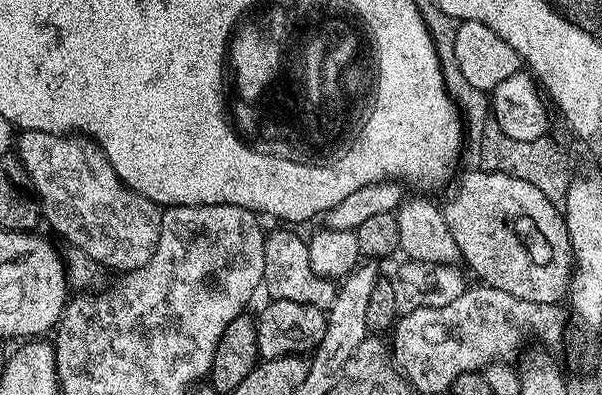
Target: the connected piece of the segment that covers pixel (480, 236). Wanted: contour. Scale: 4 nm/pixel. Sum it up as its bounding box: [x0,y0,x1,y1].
[442,168,576,305]

